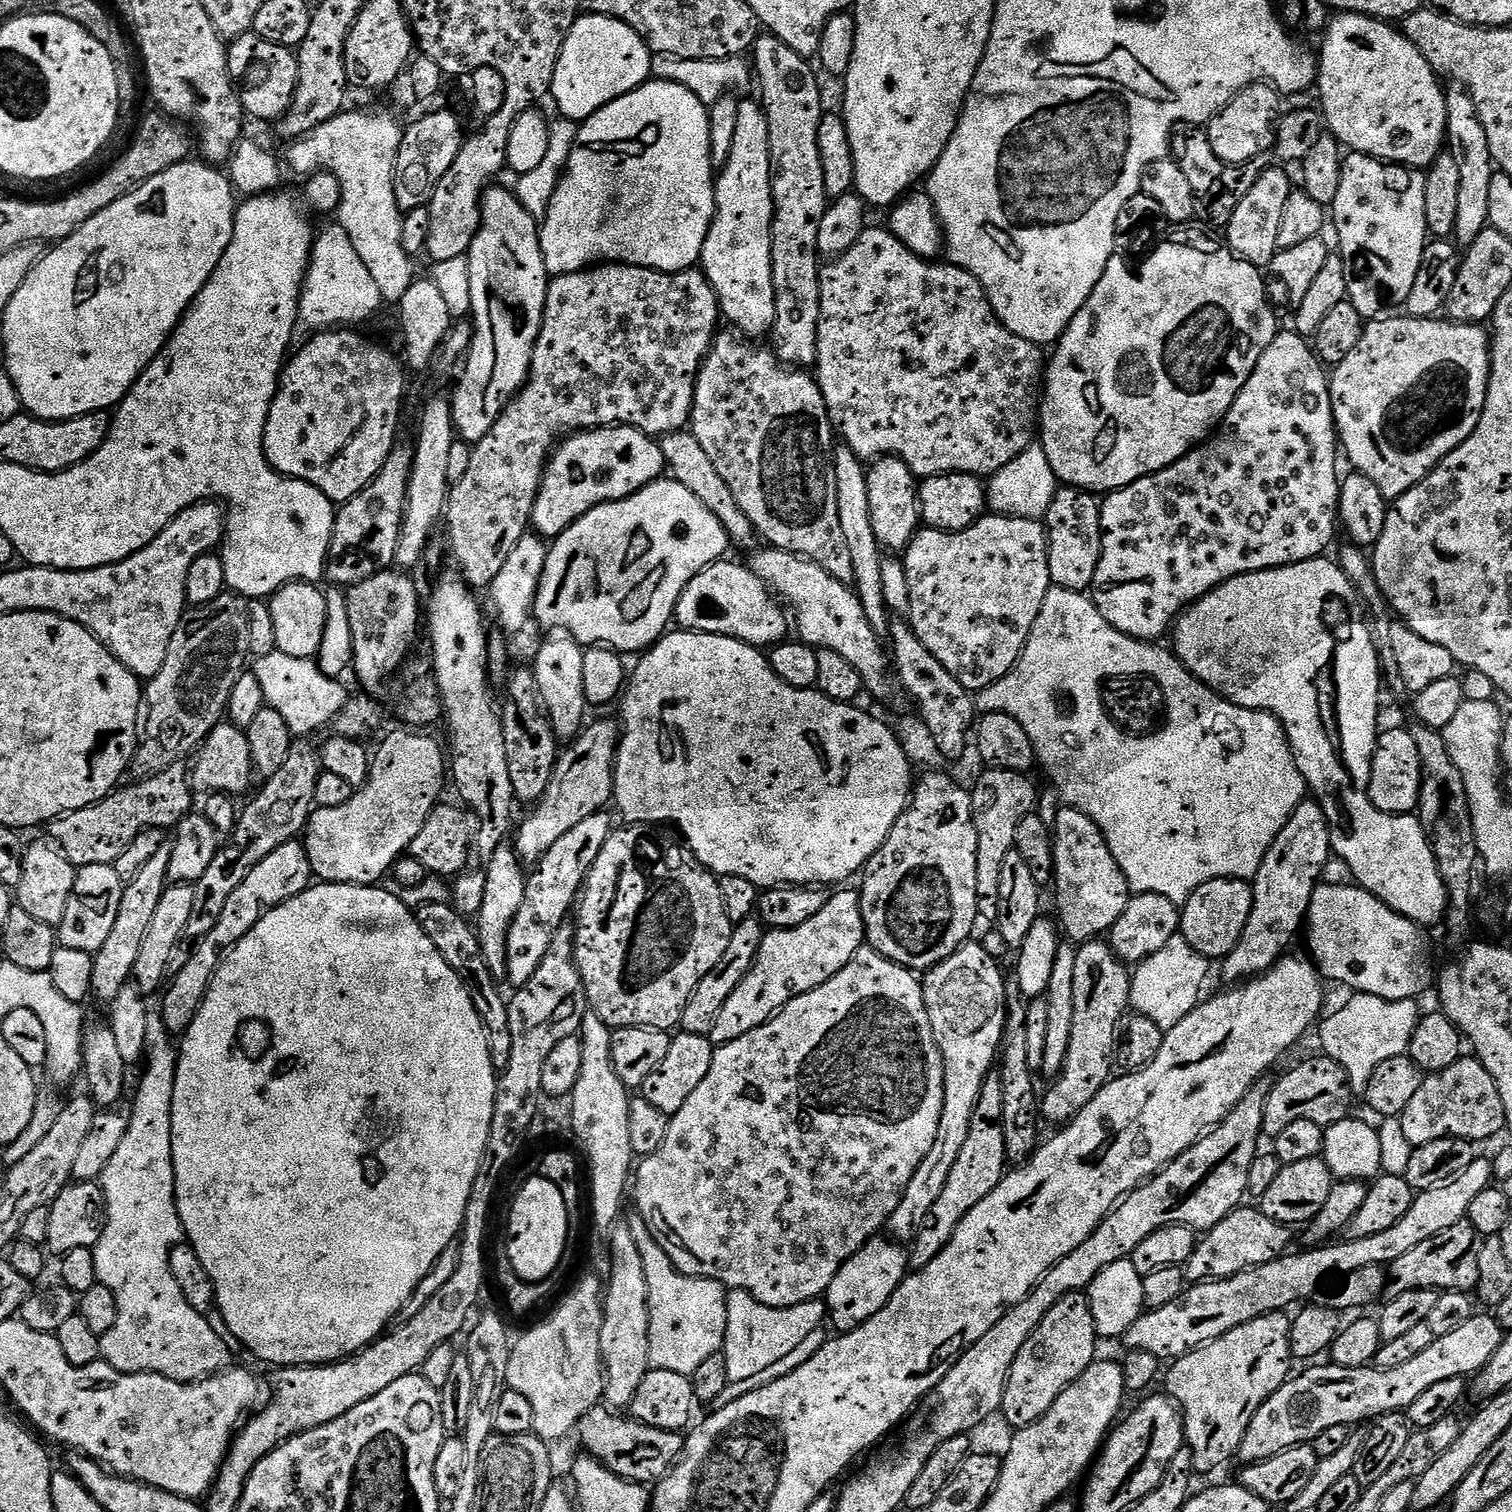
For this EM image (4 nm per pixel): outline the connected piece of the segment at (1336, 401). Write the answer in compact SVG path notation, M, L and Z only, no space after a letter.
M1400 314L1369 319L1358 346L1330 372L1332 417L1336 419L1339 447L1343 455L1344 452L1348 455L1351 467L1370 478L1389 502L1418 486L1446 454L1474 434L1486 406L1492 369L1490 336L1481 325L1458 324L1447 318L1415 320L1407 314L1396 315Z

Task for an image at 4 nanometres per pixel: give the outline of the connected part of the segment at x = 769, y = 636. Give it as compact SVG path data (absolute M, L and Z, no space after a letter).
M721 558L715 564L706 566L706 570L696 575L686 590L682 590L674 620L681 629L690 632L734 638L768 650L789 635L790 620L786 612L784 617L783 611L781 601L762 582L762 578L752 572L751 567L744 565L743 568L740 564L731 564L728 558Z

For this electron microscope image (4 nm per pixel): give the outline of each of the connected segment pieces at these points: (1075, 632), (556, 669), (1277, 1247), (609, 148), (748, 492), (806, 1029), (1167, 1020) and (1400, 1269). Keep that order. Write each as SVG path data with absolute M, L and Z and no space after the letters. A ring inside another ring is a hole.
M1054 586L1046 594L1046 602L1042 602L1042 610L1038 610L1038 622L1034 622L1030 630L1030 638L1026 642L1020 661L1013 666L1010 674L1006 674L1006 678L994 682L994 686L975 693L974 697L977 713L1001 712L1010 714L1010 718L1022 722L1022 730L1030 734L1030 742L1034 742L1036 747L1039 767L1041 769L1044 767L1048 771L1049 778L1052 779L1051 787L1067 807L1082 810L1082 814L1089 816L1102 830L1106 838L1106 846L1110 846L1110 854L1114 854L1114 862L1118 862L1122 874L1127 878L1129 889L1136 894L1142 892L1162 894L1162 898L1170 898L1170 902L1183 906L1190 898L1190 894L1198 890L1198 886L1214 878L1234 876L1237 880L1252 881L1258 874L1258 866L1262 866L1270 846L1274 846L1274 838L1282 834L1282 826L1286 826L1294 810L1306 799L1306 785L1296 765L1296 754L1280 721L1275 720L1268 712L1255 712L1223 700L1217 692L1207 688L1198 677L1190 674L1190 670L1186 670L1186 666L1178 659L1175 651L1167 647L1159 648L1160 646L1159 643L1147 640L1132 640L1126 634L1114 630L1114 626L1110 626L1110 622L1102 618L1095 602L1085 593L1071 592ZM1102 668L1109 668L1114 674L1120 668L1122 672L1130 674L1128 700L1116 700L1107 706L1101 700L1097 683L1101 681ZM1167 704L1170 706L1172 728L1168 728L1164 736L1156 736L1156 740L1124 740L1124 734L1128 730L1136 730L1138 726L1142 726L1146 736L1154 734L1166 720L1164 712Z
M564 628L551 629L545 636L548 637L541 642L540 649L536 652L536 664L534 663L540 702L544 705L548 721L552 723L557 737L568 742L581 731L585 723L586 701L582 690L582 658L585 649Z
M1248 1207L1235 1208L1229 1216L1222 1218L1222 1222L1218 1222L1218 1226L1197 1239L1194 1254L1183 1265L1189 1285L1204 1284L1207 1280L1229 1280L1234 1274L1274 1262L1291 1249L1288 1247L1292 1244L1293 1229L1289 1225L1266 1218L1259 1207Z
M652 78L641 88L602 106L579 125L568 166L539 225L549 277L607 263L671 273L686 272L700 264L702 246L716 213L708 110L709 105L690 94L686 86Z
M721 331L712 341L712 349L708 351L708 357L704 360L704 365L701 366L700 372L696 376L690 421L691 434L694 438L698 438L698 442L702 442L702 450L706 450L710 462L714 462L714 470L718 470L718 474L722 474L722 482L726 482L726 486L730 486L730 494L734 494L734 500L738 502L738 506L742 506L742 512L746 514L752 527L763 539L764 536L768 539L767 543L771 547L793 552L794 555L802 556L805 560L813 560L834 578L838 578L838 582L851 585L854 578L854 558L850 558L850 549L846 547L846 537L842 534L842 522L838 522L838 482L834 482L834 458L832 457L834 429L832 419L828 416L828 407L822 398L822 390L816 384L815 375L782 363L776 357L775 352L771 350L756 352L755 346L752 345L755 343L751 339L741 338L731 331L728 332Z
M862 947L842 971L834 974L834 978L830 978L822 986L794 998L772 1019L767 1020L762 1026L758 1026L758 1030L750 1030L750 1034L742 1034L742 1038L734 1038L734 1042L722 1044L716 1048L714 1062L710 1062L710 1074L706 1074L706 1079L700 1083L698 1090L694 1090L694 1094L690 1094L686 1106L682 1106L682 1110L678 1110L678 1114L674 1114L670 1118L670 1130L666 1134L666 1142L662 1142L662 1147L654 1154L645 1156L639 1161L634 1172L636 1208L640 1211L645 1226L648 1227L647 1231L656 1239L658 1246L662 1246L662 1250L666 1250L670 1262L674 1262L674 1266L679 1272L685 1272L688 1276L700 1276L703 1280L716 1280L728 1290L741 1288L749 1292L758 1302L775 1308L789 1308L790 1306L798 1306L802 1302L819 1300L827 1293L830 1282L834 1282L834 1274L838 1274L838 1270L842 1270L844 1263L854 1254L858 1254L858 1250L862 1250L864 1244L879 1237L885 1231L894 1210L898 1210L898 1202L902 1202L902 1194L906 1194L906 1186L910 1186L910 1178L914 1178L914 1170L918 1170L922 1158L926 1158L930 1146L934 1146L934 1137L938 1134L938 1118L942 1118L943 1093L942 1054L934 1042L934 1030L930 1030L930 1018L926 1014L923 983L912 969L903 968L890 962L885 956L878 954L870 947Z
M1177 934L1158 950L1158 954L1150 954L1150 958L1141 960L1132 972L1132 989L1128 1003L1131 1011L1138 1016L1150 1018L1159 1028L1165 1030L1178 1026L1186 1014L1195 1010L1201 1003L1200 991L1204 988L1204 979L1208 976L1210 962L1186 938Z
M1465 1218L1450 1230L1442 1230L1442 1234L1434 1234L1434 1238L1426 1238L1414 1250L1402 1254L1390 1265L1388 1285L1384 1288L1384 1296L1388 1300L1398 1298L1398 1294L1406 1294L1406 1290L1422 1290L1434 1288L1440 1292L1471 1293L1478 1282L1478 1254L1482 1254L1485 1237L1474 1230L1472 1223Z

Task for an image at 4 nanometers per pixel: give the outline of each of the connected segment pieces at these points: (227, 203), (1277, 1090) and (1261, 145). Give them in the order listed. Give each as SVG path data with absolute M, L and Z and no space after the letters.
M189 158L170 166L158 178L150 178L114 206L94 214L77 232L49 247L52 249L41 255L2 314L3 367L18 386L24 412L55 422L115 409L166 346L184 311L210 282L226 246L232 244L237 207L231 179L219 167Z
M1317 1054L1313 1060L1304 1060L1301 1064L1294 1065L1276 1085L1273 1083L1269 1087L1264 1107L1263 1135L1274 1138L1278 1134L1282 1134L1282 1130L1286 1130L1286 1126L1290 1126L1290 1122L1298 1122L1301 1119L1305 1122L1318 1122L1318 1126L1322 1129L1329 1128L1334 1122L1349 1119L1351 1112L1348 1111L1352 1108L1352 1099L1354 1099L1354 1093L1346 1070L1342 1070L1342 1066L1338 1066L1338 1062L1334 1062L1329 1056Z
M1267 82L1252 84L1246 90L1239 92L1206 125L1214 154L1218 154L1218 158L1222 158L1222 162L1237 166L1250 164L1255 156L1265 155L1276 142L1276 122L1282 115L1280 100L1282 100L1281 93Z

